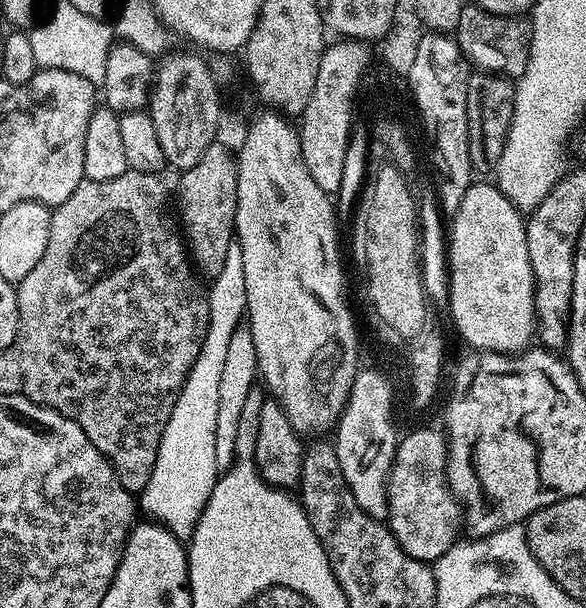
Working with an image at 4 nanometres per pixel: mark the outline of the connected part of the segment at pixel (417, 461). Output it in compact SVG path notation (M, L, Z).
M421 426L398 441L393 466L389 469L389 517L387 519L389 531L393 533L395 540L399 540L403 552L407 552L407 556L415 556L415 560L420 562L430 564L436 562L439 556L443 556L443 552L447 552L447 548L451 548L454 542L458 541L463 530L461 503L451 492L445 475L448 451L449 443L440 429L432 430L429 426Z

